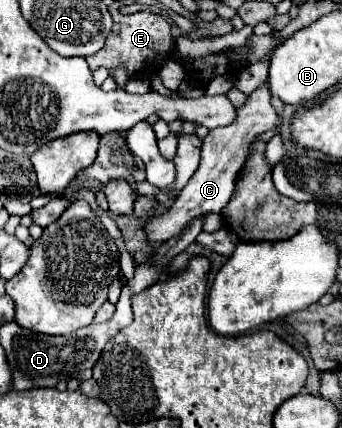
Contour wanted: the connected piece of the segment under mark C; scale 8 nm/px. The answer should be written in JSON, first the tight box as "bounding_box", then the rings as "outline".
{"bounding_box":[144,84,280,244],"outline":[[[262,84],[256,92],[252,92],[248,96],[246,104],[242,108],[238,108],[236,122],[210,130],[208,136],[202,140],[202,158],[200,158],[198,170],[188,180],[188,184],[182,188],[182,192],[174,200],[172,208],[168,212],[164,212],[162,216],[154,216],[146,224],[146,228],[144,228],[146,240],[150,244],[166,242],[172,236],[178,236],[192,218],[196,218],[200,214],[210,214],[210,212],[222,212],[222,208],[230,202],[230,196],[234,194],[236,176],[248,158],[250,142],[268,130],[276,130],[278,126],[280,126],[280,116],[274,112],[274,108],[270,104],[268,86]]]}

